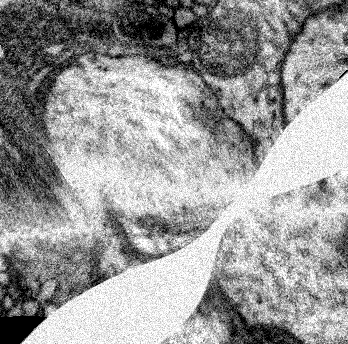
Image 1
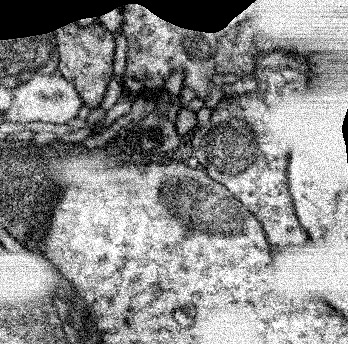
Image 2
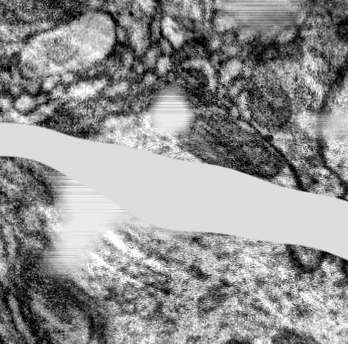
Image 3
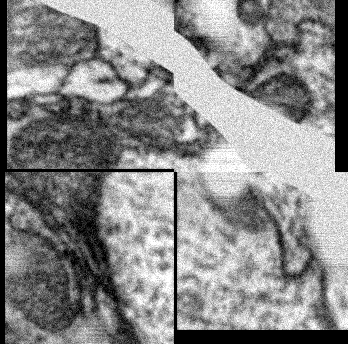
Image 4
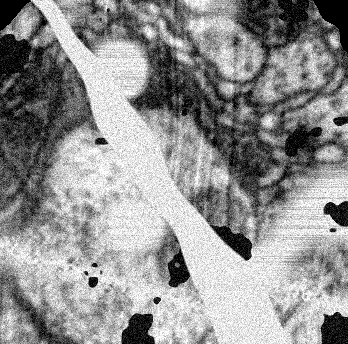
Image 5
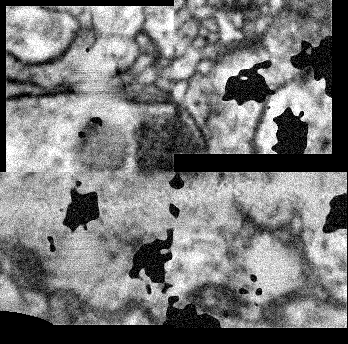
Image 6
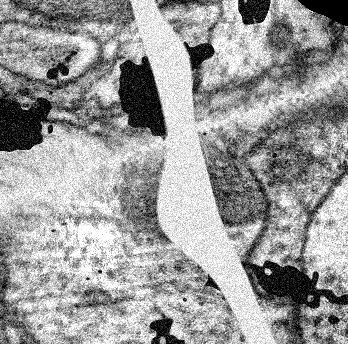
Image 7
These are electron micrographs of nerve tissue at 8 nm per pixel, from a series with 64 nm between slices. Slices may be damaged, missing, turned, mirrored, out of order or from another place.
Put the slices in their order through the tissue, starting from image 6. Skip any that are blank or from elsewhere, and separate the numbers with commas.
6, 7, 3, 5, 2, 4, 1

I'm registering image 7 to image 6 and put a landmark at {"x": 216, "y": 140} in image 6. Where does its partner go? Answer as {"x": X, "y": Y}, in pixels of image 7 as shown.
{"x": 276, "y": 203}

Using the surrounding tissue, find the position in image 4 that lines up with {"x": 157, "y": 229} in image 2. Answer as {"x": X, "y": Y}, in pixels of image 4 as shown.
{"x": 183, "y": 206}

